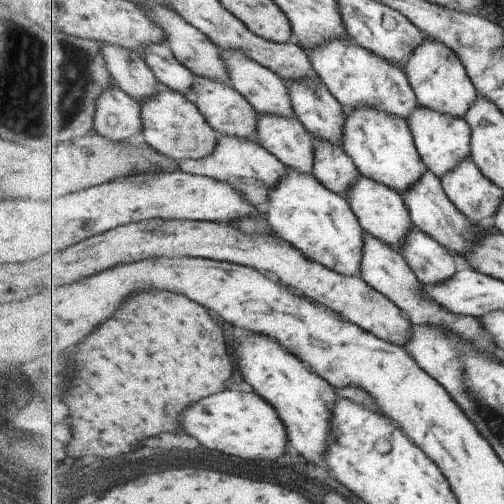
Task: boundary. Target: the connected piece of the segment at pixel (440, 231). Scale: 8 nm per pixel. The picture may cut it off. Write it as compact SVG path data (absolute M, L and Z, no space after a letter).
M431 170L425 172L425 176L421 176L421 182L415 184L413 188L409 188L409 192L405 192L402 197L405 204L408 205L414 224L421 229L421 232L429 233L429 236L435 238L439 244L445 245L449 252L461 256L461 258L463 258L465 252L473 250L475 242L479 242L481 236L485 236L491 230L497 230L495 226L483 227L465 216L460 211L460 208L457 208L457 205L453 204L452 200L449 200L444 184Z

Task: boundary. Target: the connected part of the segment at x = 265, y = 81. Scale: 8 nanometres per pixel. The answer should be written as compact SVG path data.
M223 49L223 58L229 66L229 76L231 76L232 87L251 102L259 114L273 114L273 116L284 116L285 118L297 118L293 112L291 104L291 94L289 94L288 84L280 77L261 66L259 62L251 60L243 50Z

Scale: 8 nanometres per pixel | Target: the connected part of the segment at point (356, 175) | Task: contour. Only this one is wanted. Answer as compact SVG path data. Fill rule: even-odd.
M314 138L317 146L317 162L316 167L313 168L314 175L328 189L332 189L339 196L347 198L349 188L353 188L353 184L357 184L357 180L361 178L360 169L357 168L344 147L333 146L331 142Z

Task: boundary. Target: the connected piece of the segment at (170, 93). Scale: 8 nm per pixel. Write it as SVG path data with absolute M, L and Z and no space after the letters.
M161 85L157 96L153 96L153 100L145 100L142 105L144 111L141 116L144 117L145 132L141 132L135 140L138 144L149 144L160 155L177 161L204 159L205 156L213 156L213 152L217 152L220 134L205 120L204 113L197 105L184 94Z

